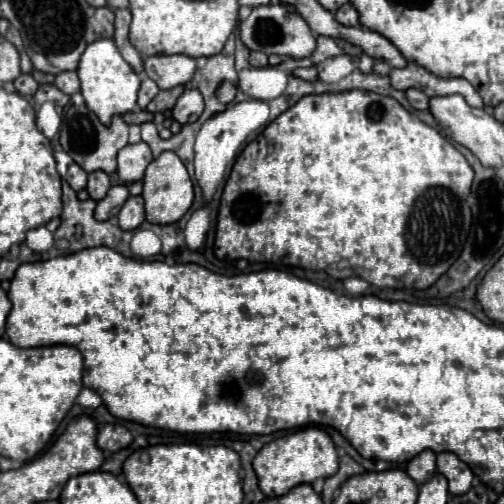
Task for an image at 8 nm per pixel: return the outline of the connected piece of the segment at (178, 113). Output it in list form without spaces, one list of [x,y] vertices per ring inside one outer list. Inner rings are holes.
[[[186,90],[174,110],[172,110],[172,116],[174,120],[178,120],[180,124],[190,124],[190,122],[196,122],[200,118],[200,114],[204,112],[204,98],[198,90]]]

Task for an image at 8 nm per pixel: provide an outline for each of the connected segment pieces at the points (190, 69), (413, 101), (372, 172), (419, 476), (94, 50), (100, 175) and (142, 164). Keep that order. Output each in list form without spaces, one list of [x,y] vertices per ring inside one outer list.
[[[184,54],[150,56],[144,62],[144,72],[158,84],[158,88],[174,88],[192,80],[196,74],[196,58]]]
[[[408,88],[406,90],[406,98],[408,98],[412,108],[416,108],[416,110],[428,110],[428,96],[424,92],[420,92],[418,88]]]
[[[350,90],[338,94],[310,94],[300,98],[292,108],[288,108],[274,122],[270,122],[260,134],[260,138],[250,142],[234,162],[232,172],[224,186],[224,194],[220,198],[214,254],[218,258],[232,258],[232,260],[246,258],[252,262],[270,262],[276,266],[282,262],[282,266],[324,270],[336,280],[358,276],[378,288],[398,288],[398,286],[428,288],[456,262],[466,244],[472,224],[470,206],[466,204],[472,180],[474,170],[470,168],[468,160],[452,144],[448,144],[432,126],[414,120],[398,100],[366,90]]]
[[[428,450],[420,452],[420,456],[414,456],[406,464],[406,472],[408,476],[412,476],[412,480],[416,480],[418,484],[424,484],[424,480],[430,480],[436,472],[436,454]]]
[[[100,38],[94,40],[82,54],[80,66],[78,66],[78,78],[82,82],[82,96],[86,100],[86,106],[100,118],[102,124],[108,124],[112,116],[132,112],[136,106],[136,94],[140,88],[140,74],[132,70],[132,66],[120,56],[116,44],[112,38]]]
[[[96,170],[96,172],[92,172],[92,174],[88,176],[88,186],[86,186],[86,190],[88,190],[88,194],[90,194],[92,200],[96,200],[96,202],[102,200],[102,198],[106,196],[108,188],[110,188],[110,176],[108,176],[106,172]]]
[[[126,144],[118,152],[118,176],[124,184],[132,184],[142,180],[146,166],[152,162],[152,152],[148,144]]]

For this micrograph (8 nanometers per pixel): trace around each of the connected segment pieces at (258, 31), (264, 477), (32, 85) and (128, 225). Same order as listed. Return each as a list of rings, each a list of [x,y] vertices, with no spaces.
[[[266,4],[266,6],[256,6],[252,14],[242,20],[240,24],[240,36],[246,48],[258,50],[264,54],[278,54],[278,56],[288,56],[288,58],[306,58],[314,52],[316,48],[316,36],[306,24],[306,20],[290,10],[286,4]]]
[[[316,426],[300,428],[294,434],[280,436],[268,442],[254,458],[254,470],[258,476],[260,490],[266,496],[282,496],[298,484],[310,484],[316,478],[328,478],[338,472],[338,454],[332,438]]]
[[[20,74],[20,76],[14,80],[14,86],[16,86],[16,90],[18,90],[22,96],[32,96],[32,94],[38,90],[38,82],[36,82],[30,74]]]
[[[130,196],[120,214],[118,214],[118,226],[122,230],[134,230],[144,222],[144,198],[142,196]]]

